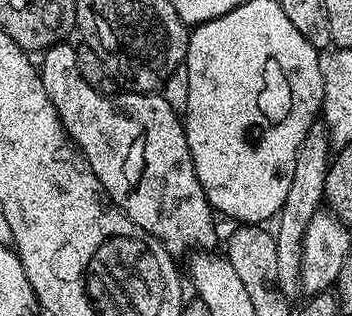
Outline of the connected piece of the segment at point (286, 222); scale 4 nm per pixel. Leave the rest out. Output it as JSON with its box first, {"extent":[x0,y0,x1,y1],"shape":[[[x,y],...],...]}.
{"extent":[273,122,333,298],"shape":[[[316,122],[305,134],[305,142],[301,142],[301,150],[297,150],[297,166],[293,166],[293,183],[289,186],[289,194],[285,197],[282,210],[277,217],[279,229],[273,235],[277,242],[277,266],[279,267],[279,287],[283,295],[291,298],[294,292],[300,291],[300,268],[302,266],[302,240],[310,219],[324,207],[325,176],[333,159],[333,145],[327,125]]]}

